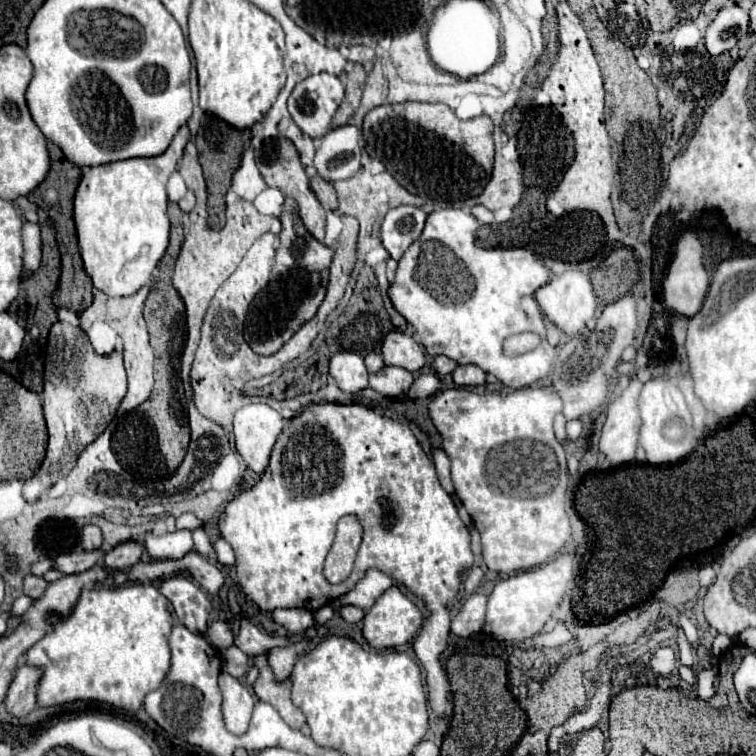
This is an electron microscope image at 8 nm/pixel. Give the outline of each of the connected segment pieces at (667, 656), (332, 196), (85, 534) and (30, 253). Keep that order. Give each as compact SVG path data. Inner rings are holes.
M658 648L650 666L658 676L670 676L676 666L676 652L672 648Z
M314 176L314 178L310 178L310 184L312 184L314 194L318 194L318 200L322 202L324 210L336 210L338 208L336 190L334 190L334 186L330 182L322 180L320 176Z
M86 524L82 528L82 548L84 550L96 550L102 546L102 532L94 524Z
M26 222L22 228L24 238L24 266L32 274L40 266L40 228L38 224Z

